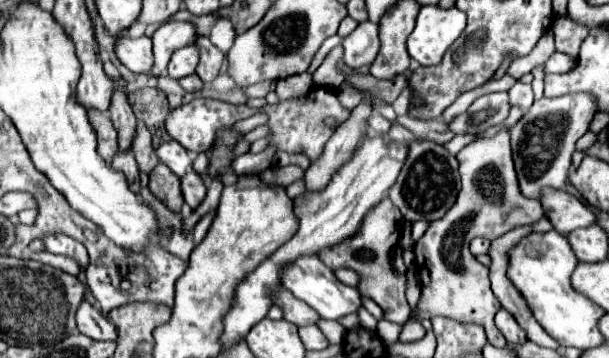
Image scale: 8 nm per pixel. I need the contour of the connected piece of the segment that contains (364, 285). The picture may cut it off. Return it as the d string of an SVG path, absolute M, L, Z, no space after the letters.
M384 197L376 207L372 207L372 211L368 211L368 219L364 219L364 227L360 227L360 235L352 235L352 239L346 239L344 243L338 243L336 247L328 247L328 249L320 251L318 257L332 271L342 269L342 267L354 269L362 277L358 291L362 295L374 299L382 307L384 319L404 325L410 317L410 305L404 297L406 277L394 273L394 269L390 265L390 251L398 243L400 233L402 233L400 209L388 197Z

